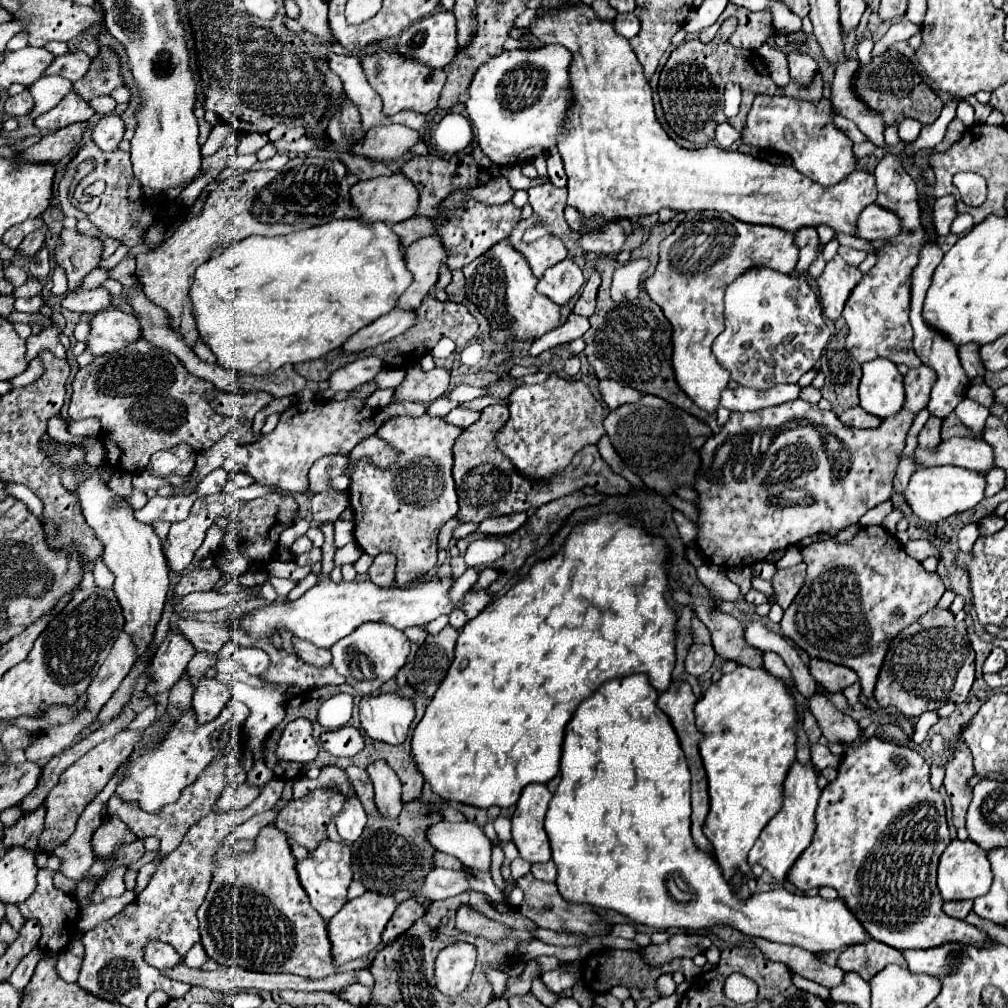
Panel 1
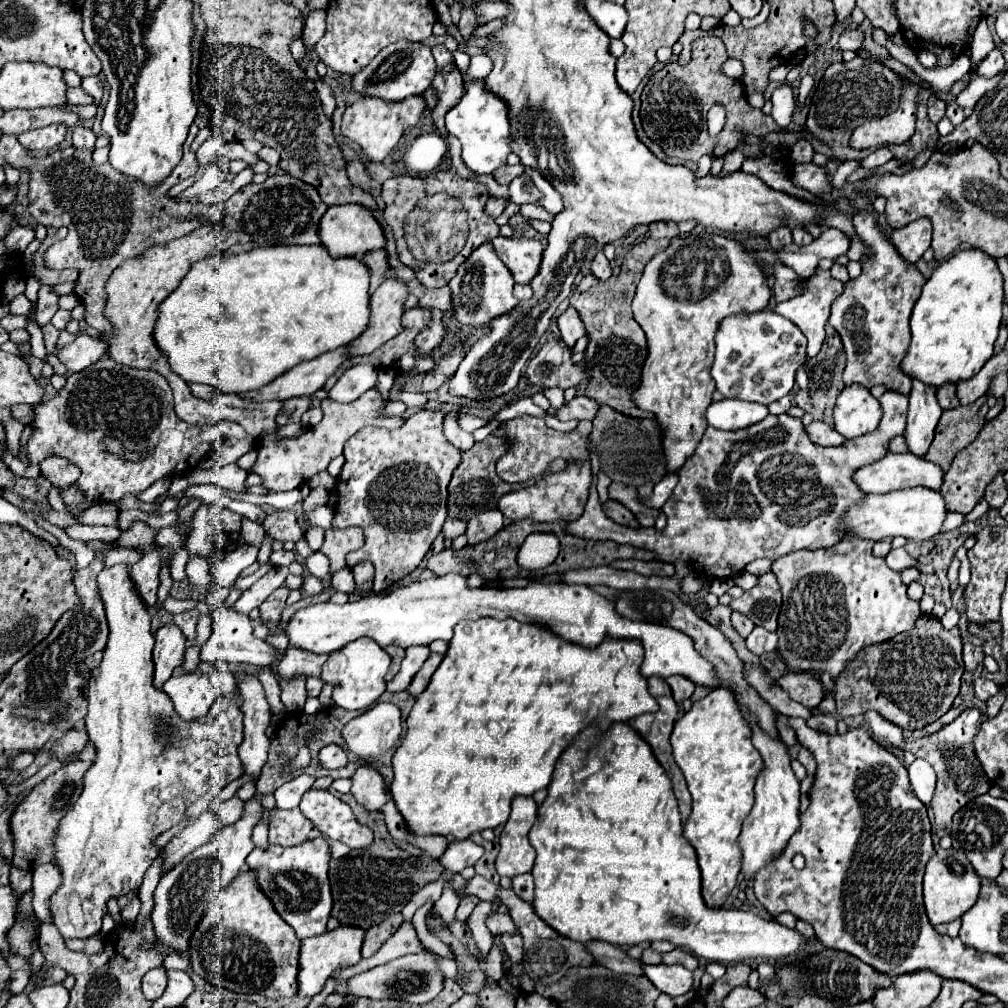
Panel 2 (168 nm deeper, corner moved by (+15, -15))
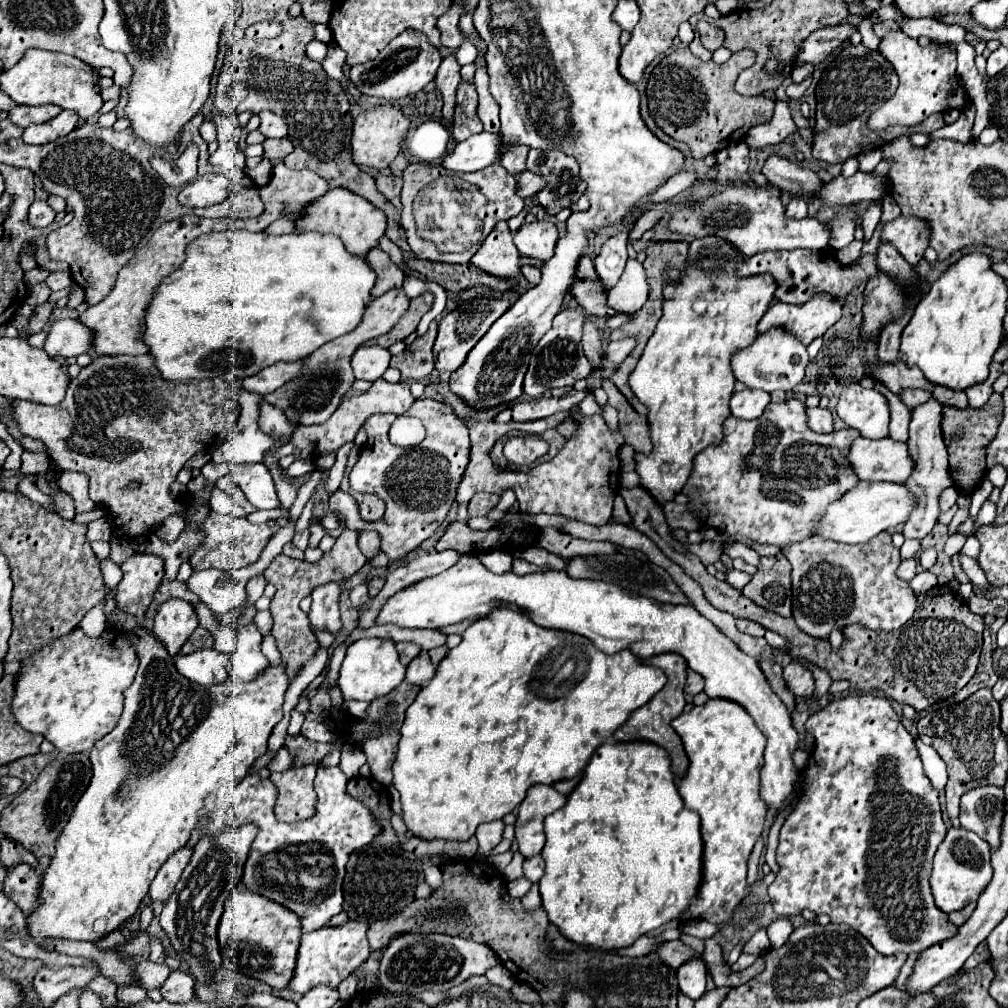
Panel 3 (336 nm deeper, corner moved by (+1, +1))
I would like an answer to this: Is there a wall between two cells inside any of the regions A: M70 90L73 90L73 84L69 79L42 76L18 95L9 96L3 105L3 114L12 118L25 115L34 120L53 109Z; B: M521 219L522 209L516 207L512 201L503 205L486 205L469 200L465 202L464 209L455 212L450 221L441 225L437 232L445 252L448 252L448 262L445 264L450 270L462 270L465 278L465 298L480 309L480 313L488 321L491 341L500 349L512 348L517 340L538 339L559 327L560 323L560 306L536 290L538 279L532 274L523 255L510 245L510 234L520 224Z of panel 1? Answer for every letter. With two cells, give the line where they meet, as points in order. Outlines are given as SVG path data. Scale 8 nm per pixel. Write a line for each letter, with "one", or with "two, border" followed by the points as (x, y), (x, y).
A: two, border (28, 88), (27, 90), (32, 99), (32, 106), (27, 116)
B: two, border (508, 240), (504, 239), (496, 242), (460, 269)

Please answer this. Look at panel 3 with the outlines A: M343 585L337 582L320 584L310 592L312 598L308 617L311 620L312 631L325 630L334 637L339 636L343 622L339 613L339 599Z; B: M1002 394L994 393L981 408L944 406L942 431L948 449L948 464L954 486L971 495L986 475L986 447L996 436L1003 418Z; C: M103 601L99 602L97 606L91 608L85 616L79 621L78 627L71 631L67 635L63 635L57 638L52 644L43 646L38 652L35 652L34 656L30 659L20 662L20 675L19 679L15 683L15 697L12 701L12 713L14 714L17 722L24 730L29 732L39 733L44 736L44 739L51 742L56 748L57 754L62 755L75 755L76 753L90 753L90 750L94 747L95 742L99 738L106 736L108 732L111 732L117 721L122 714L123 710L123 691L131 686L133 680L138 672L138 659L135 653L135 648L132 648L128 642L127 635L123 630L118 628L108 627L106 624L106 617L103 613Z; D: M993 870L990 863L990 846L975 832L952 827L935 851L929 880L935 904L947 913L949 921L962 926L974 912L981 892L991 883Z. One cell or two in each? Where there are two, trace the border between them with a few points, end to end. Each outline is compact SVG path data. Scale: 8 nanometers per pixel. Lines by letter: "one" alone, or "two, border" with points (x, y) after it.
A: one
B: one
C: two, border (107, 626), (96, 638), (91, 638), (78, 627)
D: two, border (975, 903), (969, 902), (962, 908), (951, 911), (948, 915)

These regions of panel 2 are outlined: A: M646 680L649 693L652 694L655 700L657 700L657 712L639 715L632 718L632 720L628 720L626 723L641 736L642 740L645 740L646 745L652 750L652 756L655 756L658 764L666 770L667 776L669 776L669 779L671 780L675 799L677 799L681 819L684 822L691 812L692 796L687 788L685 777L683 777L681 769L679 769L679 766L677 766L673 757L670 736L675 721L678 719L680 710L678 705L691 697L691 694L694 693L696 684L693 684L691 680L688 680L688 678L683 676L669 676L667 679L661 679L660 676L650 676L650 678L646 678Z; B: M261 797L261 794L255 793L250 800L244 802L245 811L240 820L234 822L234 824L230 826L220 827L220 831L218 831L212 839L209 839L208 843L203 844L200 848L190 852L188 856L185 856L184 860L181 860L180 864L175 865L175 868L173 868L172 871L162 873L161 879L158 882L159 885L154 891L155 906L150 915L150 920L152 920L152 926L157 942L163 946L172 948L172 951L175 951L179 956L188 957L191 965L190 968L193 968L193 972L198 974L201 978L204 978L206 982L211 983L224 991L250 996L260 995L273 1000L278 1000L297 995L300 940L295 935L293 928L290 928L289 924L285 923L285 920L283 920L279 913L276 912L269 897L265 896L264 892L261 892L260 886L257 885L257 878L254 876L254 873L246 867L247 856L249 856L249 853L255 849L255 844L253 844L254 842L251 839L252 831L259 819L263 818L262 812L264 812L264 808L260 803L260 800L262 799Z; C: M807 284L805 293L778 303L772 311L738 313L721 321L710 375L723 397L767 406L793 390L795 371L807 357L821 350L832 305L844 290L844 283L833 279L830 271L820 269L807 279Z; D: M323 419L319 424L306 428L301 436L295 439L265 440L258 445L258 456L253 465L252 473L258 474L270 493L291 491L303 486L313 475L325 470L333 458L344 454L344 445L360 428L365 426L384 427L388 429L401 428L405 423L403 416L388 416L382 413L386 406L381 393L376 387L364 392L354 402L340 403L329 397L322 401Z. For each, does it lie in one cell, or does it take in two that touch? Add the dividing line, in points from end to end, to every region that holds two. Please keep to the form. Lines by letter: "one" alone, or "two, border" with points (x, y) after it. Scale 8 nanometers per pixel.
A: two, border (666, 679), (666, 684), (670, 688), (672, 697), (677, 705)
B: two, border (246, 868), (222, 887), (209, 903), (208, 908), (189, 938), (188, 956)
C: two, border (772, 311), (790, 320), (804, 335), (806, 343), (805, 353), (807, 356)
D: one

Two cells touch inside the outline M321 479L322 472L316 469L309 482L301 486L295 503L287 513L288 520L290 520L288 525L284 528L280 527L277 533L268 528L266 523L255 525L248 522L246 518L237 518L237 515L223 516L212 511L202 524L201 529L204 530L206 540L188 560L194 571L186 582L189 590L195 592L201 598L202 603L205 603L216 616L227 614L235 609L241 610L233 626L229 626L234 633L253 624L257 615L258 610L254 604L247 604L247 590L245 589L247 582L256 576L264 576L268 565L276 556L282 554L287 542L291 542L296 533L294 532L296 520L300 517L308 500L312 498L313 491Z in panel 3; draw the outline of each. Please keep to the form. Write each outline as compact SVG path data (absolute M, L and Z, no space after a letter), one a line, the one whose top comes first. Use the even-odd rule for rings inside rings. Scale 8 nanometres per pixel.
M316 469L311 475L309 482L301 486L297 498L295 499L295 503L293 504L292 508L290 508L289 512L287 513L289 523L288 525L280 527L279 532L274 533L271 539L268 540L267 545L261 551L259 559L253 564L248 564L244 568L239 568L238 570L233 570L229 572L224 572L223 570L218 569L207 569L201 571L193 571L191 577L187 579L187 584L189 586L189 590L195 592L199 598L201 598L202 603L205 603L215 615L222 615L227 614L235 609L240 609L241 614L235 622L233 622L233 626L229 626L234 633L238 633L241 628L248 627L250 624L255 622L255 618L257 615L257 609L254 604L247 604L247 590L245 586L251 578L255 578L256 576L264 576L265 570L268 565L273 562L276 556L282 554L283 547L287 544L287 542L291 542L293 539L293 535L296 533L294 532L294 526L296 524L297 518L300 517L300 514L303 511L303 508L307 504L308 500L312 498L312 494L315 491L318 482L322 479L322 472L319 469Z
M212 511L201 529L206 535L205 543L199 546L188 560L194 571L218 569L229 572L253 564L274 535L274 531L268 528L266 523L255 525L248 522L246 518L237 518L237 515L223 516Z

